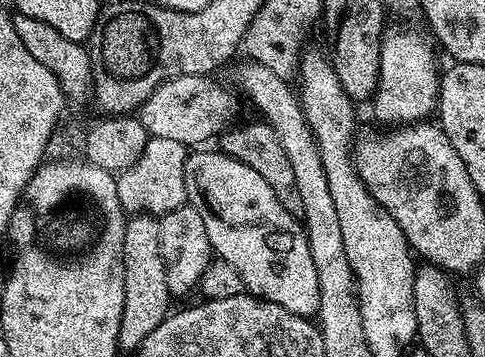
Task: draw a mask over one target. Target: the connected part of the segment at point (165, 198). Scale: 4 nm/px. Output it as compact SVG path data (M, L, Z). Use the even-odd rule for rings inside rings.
M168 137L147 138L144 153L132 169L117 176L118 196L123 212L145 213L155 217L166 215L172 209L187 206L186 156L188 148L180 141L168 141Z

